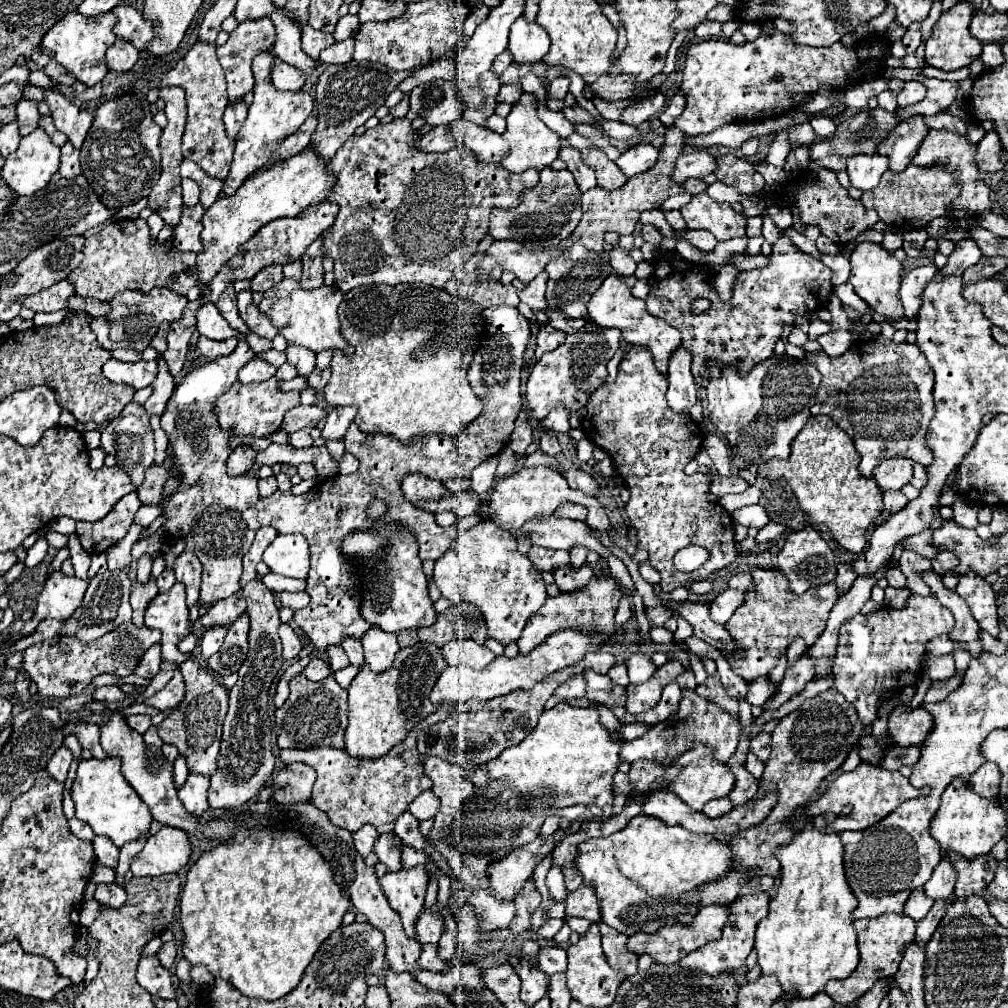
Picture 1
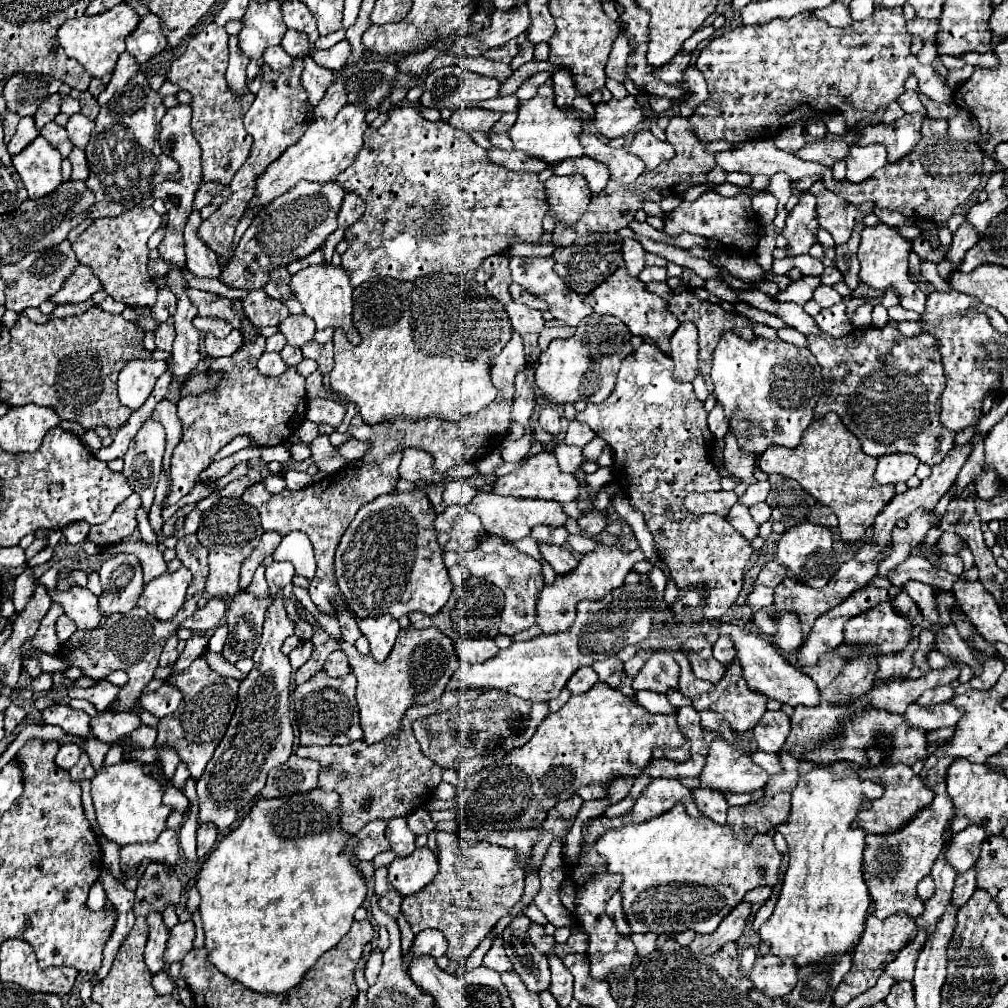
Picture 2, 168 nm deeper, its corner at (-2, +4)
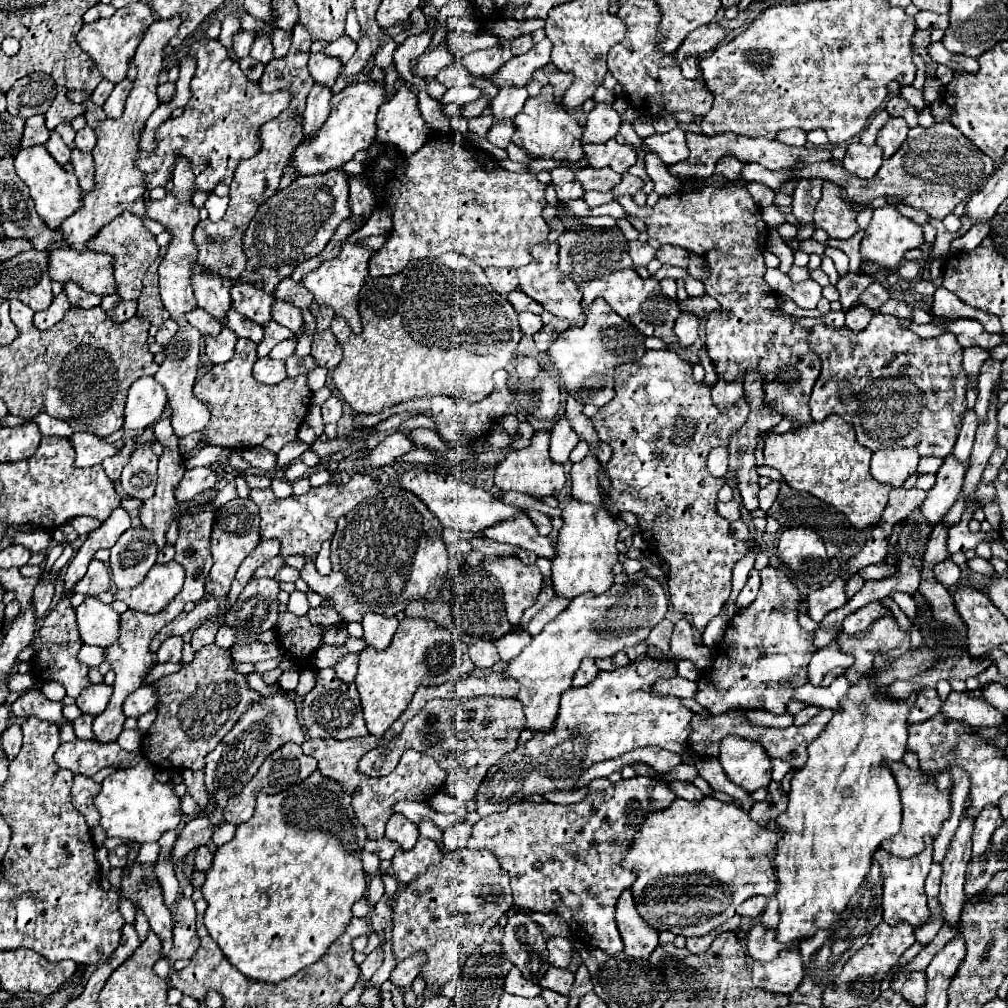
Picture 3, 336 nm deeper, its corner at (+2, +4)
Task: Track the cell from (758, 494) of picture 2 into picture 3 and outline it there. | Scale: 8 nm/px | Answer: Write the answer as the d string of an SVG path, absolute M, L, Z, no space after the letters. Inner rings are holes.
M772 481L772 483L768 483L766 487L760 487L760 493L758 493L758 501L760 501L760 509L762 511L768 511L770 507L772 507L772 503L774 503L774 499L776 499L776 495L778 495L778 481Z

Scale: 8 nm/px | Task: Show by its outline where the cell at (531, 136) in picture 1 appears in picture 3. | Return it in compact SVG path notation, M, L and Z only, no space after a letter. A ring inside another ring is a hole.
M546 85L536 97L530 97L524 103L524 109L514 117L516 133L512 135L512 143L516 143L520 149L524 149L530 157L548 157L548 159L566 159L566 161L580 161L584 157L582 151L582 125L560 105L556 105L552 87Z

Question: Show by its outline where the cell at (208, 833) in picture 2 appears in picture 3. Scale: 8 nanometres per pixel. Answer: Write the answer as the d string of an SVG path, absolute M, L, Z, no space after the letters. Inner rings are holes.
M202 845L202 847L196 849L194 865L196 865L196 869L200 869L200 871L206 871L206 869L212 865L212 851L210 851L206 845Z

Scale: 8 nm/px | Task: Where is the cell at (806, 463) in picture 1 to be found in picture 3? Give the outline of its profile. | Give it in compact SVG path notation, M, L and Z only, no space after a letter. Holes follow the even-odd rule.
M828 415L820 423L810 423L782 435L770 435L764 443L764 463L768 467L778 469L792 489L808 491L830 503L858 531L874 527L880 521L888 493L892 491L892 487L878 483L870 475L870 457L872 451L856 441L854 429L838 415Z

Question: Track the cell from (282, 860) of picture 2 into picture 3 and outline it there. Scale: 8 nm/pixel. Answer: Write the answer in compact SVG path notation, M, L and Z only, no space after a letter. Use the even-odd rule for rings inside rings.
M314 771L302 783L292 785L290 789L286 789L278 795L260 793L256 797L256 809L254 809L252 819L238 825L238 831L230 843L218 847L218 851L214 853L214 859L212 859L212 867L206 871L206 883L202 885L202 895L208 903L208 909L204 913L204 925L210 933L210 937L218 943L218 947L228 957L228 961L232 965L236 965L248 979L256 979L256 981L264 981L264 983L280 983L280 981L296 975L304 967L316 963L328 951L328 947L342 935L342 931L348 927L348 923L352 919L352 905L358 899L362 899L366 893L366 873L364 873L362 861L360 861L364 841L366 841L366 829L354 817L354 811L350 807L350 795L346 791L342 791L342 787L336 781L322 777L318 771Z

